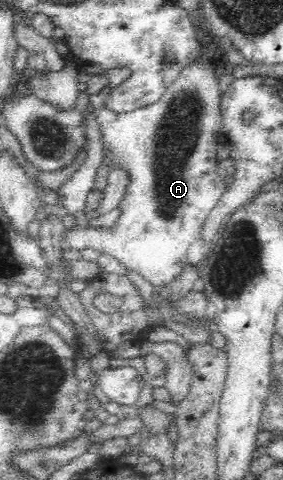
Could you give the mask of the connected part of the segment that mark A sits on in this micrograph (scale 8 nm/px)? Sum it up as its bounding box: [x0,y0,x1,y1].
[65,57,227,288]

